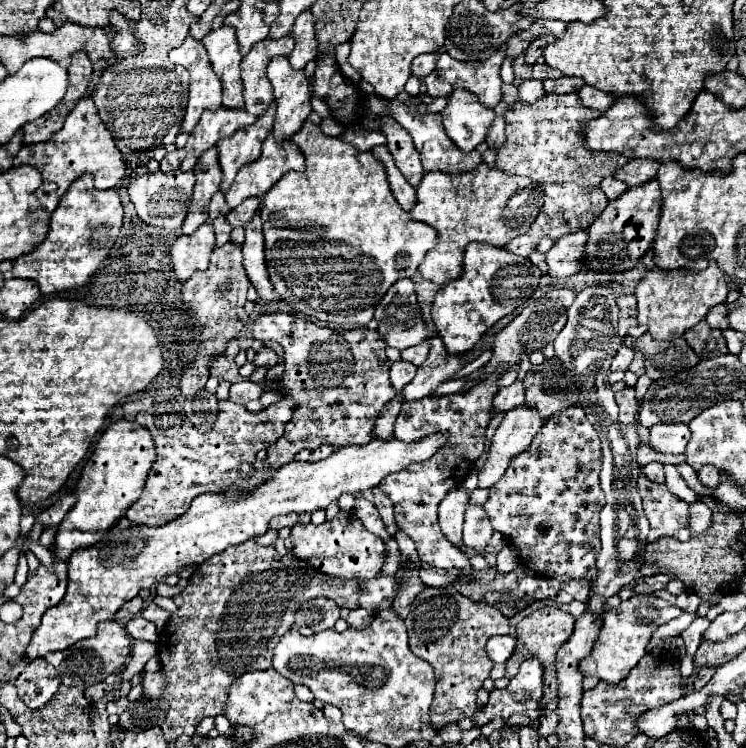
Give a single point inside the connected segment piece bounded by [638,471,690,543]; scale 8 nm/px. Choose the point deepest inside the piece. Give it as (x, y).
(666, 513)

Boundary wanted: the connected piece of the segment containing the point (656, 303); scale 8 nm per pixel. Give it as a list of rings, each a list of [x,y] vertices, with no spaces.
[[[710,261],[710,265],[704,271],[692,271],[692,269],[652,269],[648,271],[640,283],[636,285],[636,299],[638,299],[638,323],[648,325],[648,331],[654,339],[676,339],[682,337],[684,331],[698,325],[710,307],[724,303],[730,287],[726,283],[724,271]]]

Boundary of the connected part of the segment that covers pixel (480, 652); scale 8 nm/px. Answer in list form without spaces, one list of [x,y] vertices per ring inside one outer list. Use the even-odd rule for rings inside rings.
[[[426,587],[410,605],[406,617],[406,627],[410,635],[410,649],[420,659],[434,667],[436,693],[430,705],[430,723],[436,731],[448,723],[456,723],[474,713],[476,691],[488,679],[492,661],[486,657],[486,641],[492,635],[510,633],[508,619],[488,603],[472,601],[456,589],[434,589]]]

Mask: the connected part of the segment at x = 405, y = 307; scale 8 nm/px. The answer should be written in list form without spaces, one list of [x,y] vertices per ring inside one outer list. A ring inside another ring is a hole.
[[[412,279],[398,281],[398,285],[390,287],[390,293],[378,303],[374,319],[378,321],[378,333],[384,341],[398,351],[420,345],[430,335],[416,301]]]

